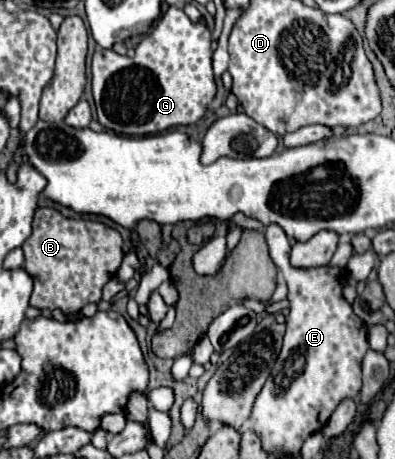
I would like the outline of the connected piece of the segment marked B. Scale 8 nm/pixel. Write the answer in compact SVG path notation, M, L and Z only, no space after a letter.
M39 208L33 216L33 234L23 244L23 270L33 278L29 304L35 308L71 314L101 300L101 288L115 276L123 260L123 238L115 228L93 220L65 218L55 208Z

